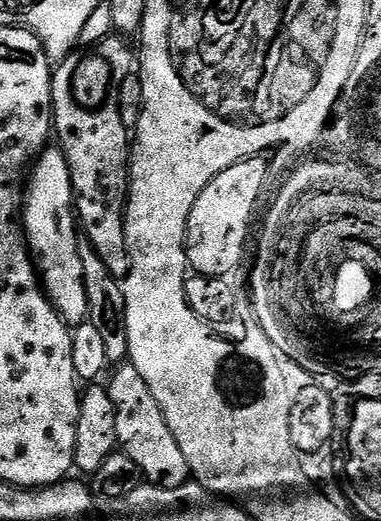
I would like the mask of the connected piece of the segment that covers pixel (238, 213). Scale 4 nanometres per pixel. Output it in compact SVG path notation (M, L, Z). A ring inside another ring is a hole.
M264 157L243 159L235 165L231 165L225 172L219 173L197 198L193 212L190 213L193 220L191 222L191 258L199 270L207 273L222 273L224 270L230 270L235 262L244 258L251 216L267 178L267 163L268 161Z

